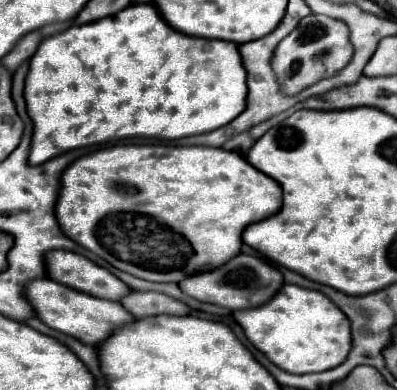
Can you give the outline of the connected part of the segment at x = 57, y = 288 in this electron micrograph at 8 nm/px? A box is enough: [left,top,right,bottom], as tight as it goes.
[26,278,136,348]

